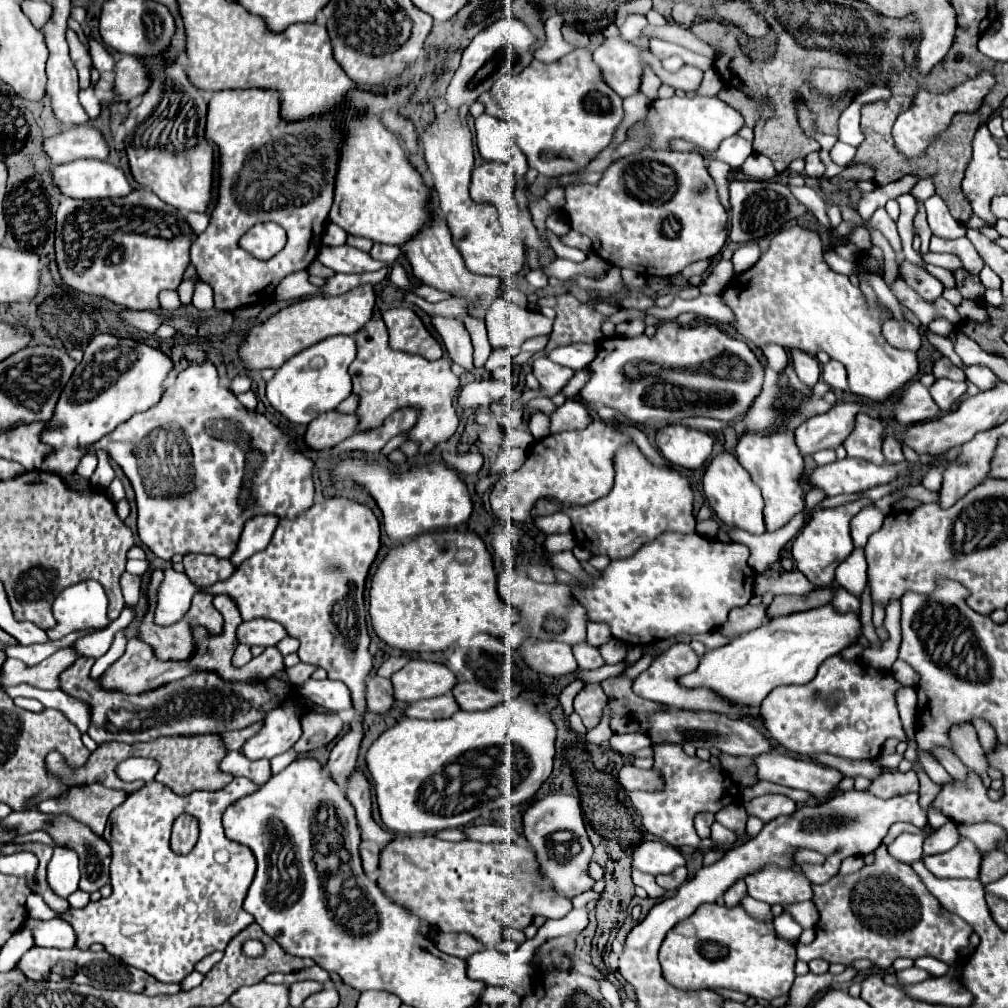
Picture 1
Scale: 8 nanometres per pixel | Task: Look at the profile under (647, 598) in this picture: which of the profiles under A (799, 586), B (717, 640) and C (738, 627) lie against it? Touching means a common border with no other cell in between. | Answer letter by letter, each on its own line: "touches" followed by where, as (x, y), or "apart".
A: touches (753, 584)
B: touches (705, 632)
C: touches (731, 610)

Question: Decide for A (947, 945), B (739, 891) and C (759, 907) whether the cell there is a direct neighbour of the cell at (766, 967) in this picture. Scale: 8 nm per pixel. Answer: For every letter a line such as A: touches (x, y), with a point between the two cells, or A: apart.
A: touches (796, 951)
B: touches (731, 906)
C: touches (752, 916)

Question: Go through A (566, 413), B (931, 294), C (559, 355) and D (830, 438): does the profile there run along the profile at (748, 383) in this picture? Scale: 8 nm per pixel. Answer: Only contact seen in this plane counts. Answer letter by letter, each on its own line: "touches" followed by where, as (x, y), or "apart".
A: touches (583, 400)
B: apart
C: touches (593, 358)
D: apart

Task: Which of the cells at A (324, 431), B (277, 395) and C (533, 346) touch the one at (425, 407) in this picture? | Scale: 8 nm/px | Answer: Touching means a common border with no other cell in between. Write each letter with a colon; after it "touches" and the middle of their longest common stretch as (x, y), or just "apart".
A: touches (358, 420)
B: touches (351, 363)
C: apart

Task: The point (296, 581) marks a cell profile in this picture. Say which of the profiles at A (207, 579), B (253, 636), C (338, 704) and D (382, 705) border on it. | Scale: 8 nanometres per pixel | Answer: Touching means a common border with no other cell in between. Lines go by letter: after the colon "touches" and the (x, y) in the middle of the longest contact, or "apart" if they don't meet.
A: touches (206, 586)
B: touches (272, 620)
C: touches (345, 685)
D: touches (366, 693)

